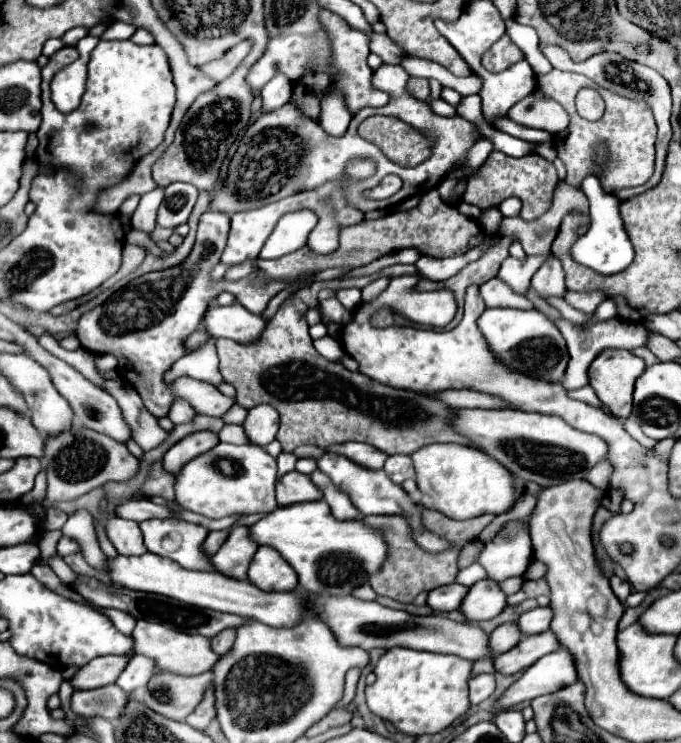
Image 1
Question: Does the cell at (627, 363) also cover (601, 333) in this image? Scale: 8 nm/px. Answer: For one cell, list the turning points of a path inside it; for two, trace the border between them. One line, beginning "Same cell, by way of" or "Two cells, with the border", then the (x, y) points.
Two cells, with the border (588, 383), (588, 368), (591, 366), (591, 363), (595, 360), (595, 357), (599, 353), (601, 353), (601, 351), (612, 348), (631, 350)

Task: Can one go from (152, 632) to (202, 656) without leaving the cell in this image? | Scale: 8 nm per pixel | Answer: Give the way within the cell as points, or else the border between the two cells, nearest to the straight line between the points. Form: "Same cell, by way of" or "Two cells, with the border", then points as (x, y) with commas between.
Same cell, by way of (173, 649)

